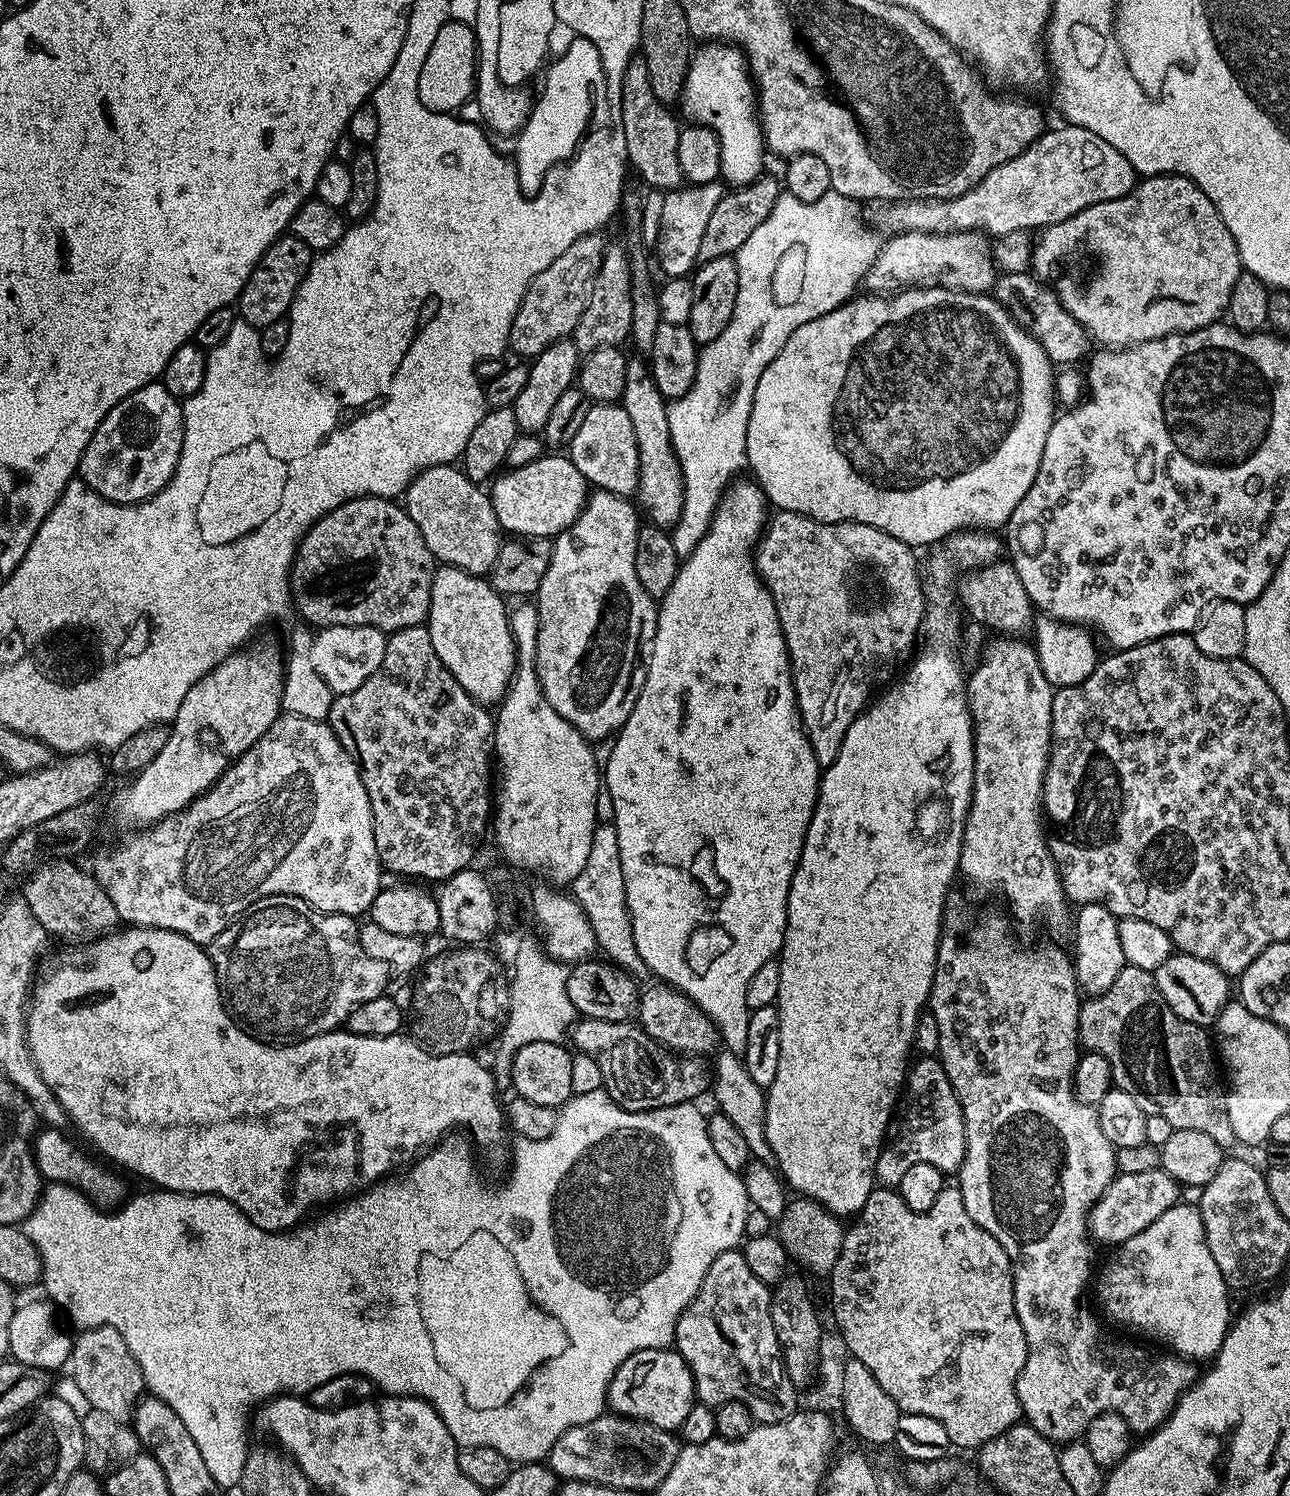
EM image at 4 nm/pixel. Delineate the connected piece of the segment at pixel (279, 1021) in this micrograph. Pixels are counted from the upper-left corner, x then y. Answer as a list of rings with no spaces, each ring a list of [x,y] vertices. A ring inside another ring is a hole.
[[[267,896],[253,904],[206,948],[228,1011],[241,1025],[272,1042],[314,1038],[347,1025],[350,1014],[362,1002],[385,995],[390,979],[389,965],[366,954],[362,932],[356,924],[351,916],[319,912],[293,896]]]

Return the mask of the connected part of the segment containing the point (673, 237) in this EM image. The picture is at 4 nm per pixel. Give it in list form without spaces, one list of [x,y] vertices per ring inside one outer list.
[[[717,182],[684,186],[663,193],[664,201],[660,204],[660,229],[656,232],[654,260],[661,264],[668,278],[687,277],[697,267],[698,249],[702,247],[702,238],[706,226],[710,223],[710,214],[714,214],[714,206],[722,202],[725,191],[725,185]]]

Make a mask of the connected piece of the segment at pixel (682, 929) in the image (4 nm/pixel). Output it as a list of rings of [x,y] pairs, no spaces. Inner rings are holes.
[[[737,479],[728,485],[710,522],[708,533],[681,563],[674,578],[674,586],[670,586],[665,596],[659,597],[656,633],[652,639],[652,650],[648,653],[646,682],[642,682],[642,694],[638,694],[638,702],[634,702],[630,718],[626,718],[612,740],[610,763],[602,769],[602,782],[610,786],[610,802],[614,802],[610,823],[618,830],[618,854],[622,854],[622,882],[626,890],[630,926],[634,930],[634,946],[638,946],[638,954],[642,956],[642,962],[646,962],[653,977],[690,997],[716,1023],[723,1047],[737,1054],[743,1054],[746,1050],[750,1015],[746,986],[750,986],[750,978],[754,978],[758,969],[779,957],[780,948],[784,945],[790,886],[794,870],[800,864],[802,846],[810,818],[814,814],[822,775],[822,765],[814,758],[814,750],[800,717],[796,687],[792,684],[792,663],[788,661],[788,647],[782,634],[776,603],[756,571],[754,553],[770,519],[770,505],[755,479],[744,479]]]

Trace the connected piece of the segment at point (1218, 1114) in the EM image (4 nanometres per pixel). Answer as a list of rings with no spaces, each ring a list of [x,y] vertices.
[[[1125,963],[1122,974],[1118,974],[1114,986],[1097,996],[1088,996],[1080,1006],[1080,1042],[1089,1052],[1102,1054],[1106,1062],[1110,1062],[1112,1083],[1115,1087],[1126,1090],[1138,1106],[1148,1116],[1166,1118],[1173,1130],[1202,1130],[1202,1134],[1210,1134],[1214,1142],[1225,1150],[1237,1143],[1234,1129],[1228,1113],[1228,1098],[1222,1076],[1216,1073],[1218,1060],[1214,1055],[1214,1044],[1203,1027],[1186,1022],[1162,998],[1156,985],[1156,977],[1146,970],[1138,970],[1138,966]]]

